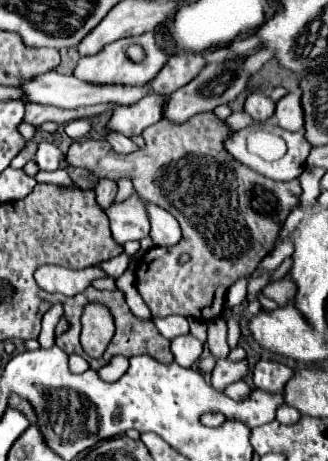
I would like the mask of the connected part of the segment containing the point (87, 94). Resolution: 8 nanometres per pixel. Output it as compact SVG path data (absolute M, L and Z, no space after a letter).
M44 72L40 76L36 76L32 82L22 84L24 94L24 102L36 102L36 104L52 104L58 108L80 108L80 106L94 106L94 104L118 104L118 106L132 106L138 100L142 100L144 96L148 96L152 92L152 88L148 84L142 86L124 86L124 84L92 84L92 82L84 82L78 80L76 76L66 76L66 74L58 74L58 72Z

